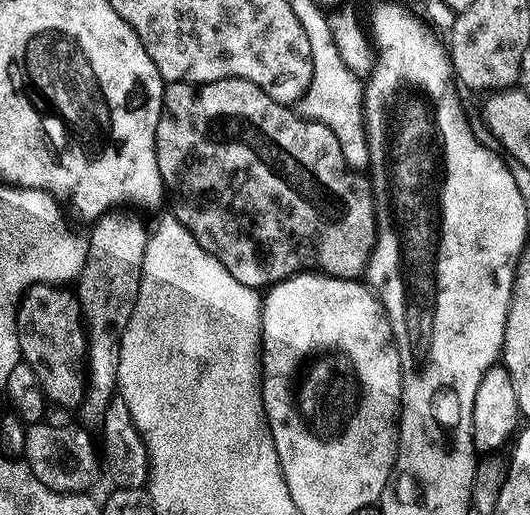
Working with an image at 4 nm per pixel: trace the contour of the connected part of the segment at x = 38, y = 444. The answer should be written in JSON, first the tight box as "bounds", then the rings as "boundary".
{"bounds":[23,421,103,495],"boundary":[[[44,421],[32,424],[25,433],[25,450],[23,452],[24,462],[29,464],[31,473],[35,473],[35,477],[39,477],[39,481],[43,481],[43,485],[47,485],[47,489],[52,491],[60,491],[66,495],[76,495],[85,493],[85,490],[92,485],[97,479],[97,474],[102,474],[103,463],[99,458],[99,447],[93,439],[85,431],[86,428],[81,425],[70,425],[63,429],[55,429],[51,425],[47,425]]]}

